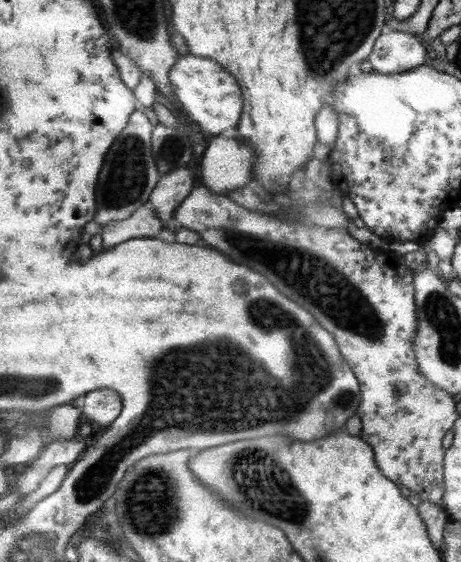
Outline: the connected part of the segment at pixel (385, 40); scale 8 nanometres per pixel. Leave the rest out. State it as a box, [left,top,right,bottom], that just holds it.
[369,26,427,73]

